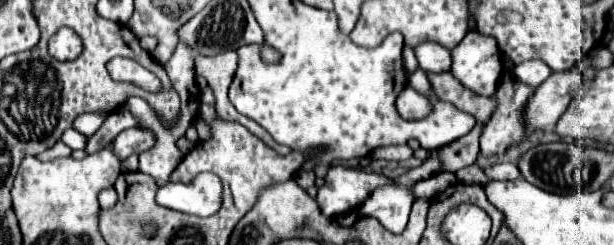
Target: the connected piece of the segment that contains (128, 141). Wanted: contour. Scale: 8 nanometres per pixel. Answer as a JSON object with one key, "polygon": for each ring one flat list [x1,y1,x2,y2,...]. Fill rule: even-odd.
{"polygon":[[128,128,116,136,116,154,126,160,130,154,138,154,156,146,156,136,148,128]]}

